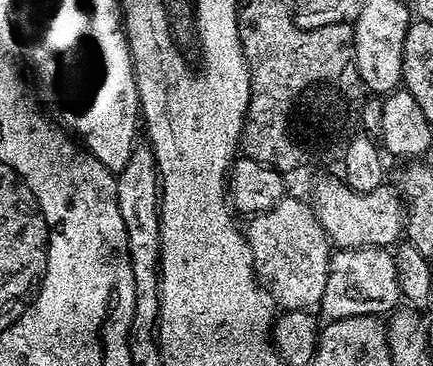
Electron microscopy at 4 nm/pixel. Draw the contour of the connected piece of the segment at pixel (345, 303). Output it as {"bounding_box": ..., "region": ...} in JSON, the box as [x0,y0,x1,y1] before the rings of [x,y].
{"bounding_box":[318,246,401,322],"region":[[[365,246],[359,250],[338,250],[331,257],[329,278],[325,282],[318,312],[328,322],[348,317],[386,316],[399,305],[401,298],[397,266],[389,249]]]}

